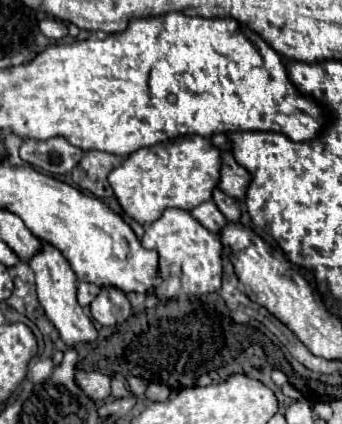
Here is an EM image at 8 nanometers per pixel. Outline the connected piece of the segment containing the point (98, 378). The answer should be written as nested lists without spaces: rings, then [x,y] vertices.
[[[76,370],[74,378],[76,378],[76,384],[82,388],[82,392],[94,402],[106,400],[110,396],[110,378],[106,374]]]

